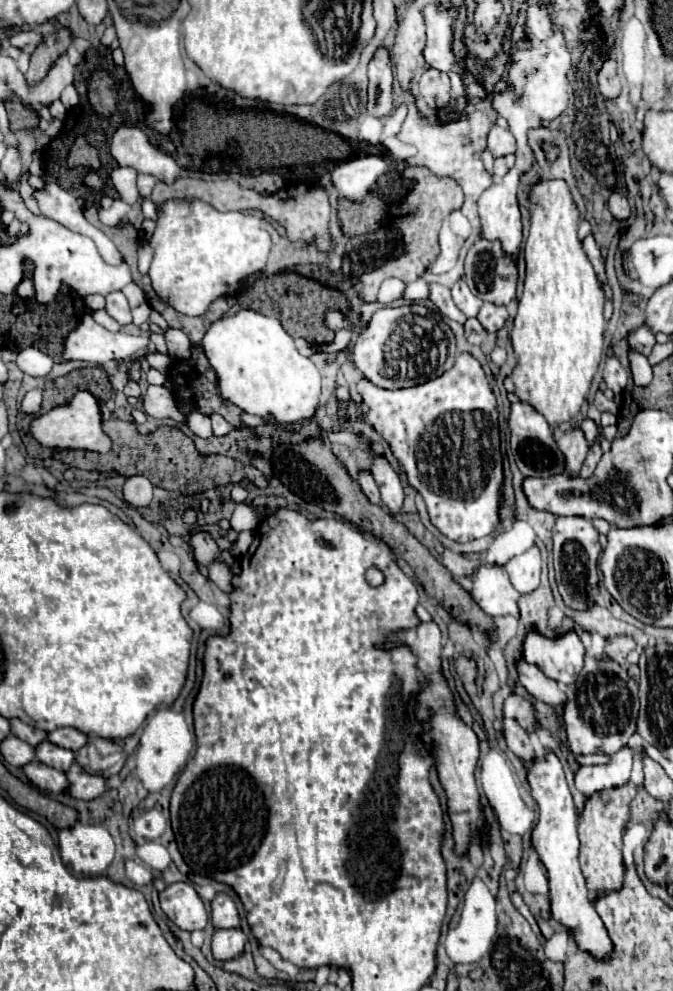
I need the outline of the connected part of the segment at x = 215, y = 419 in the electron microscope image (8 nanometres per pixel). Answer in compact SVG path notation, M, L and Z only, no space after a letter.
M212 413L210 419L212 419L212 429L214 429L216 435L224 435L224 433L230 431L230 423L224 417L220 417L218 413Z

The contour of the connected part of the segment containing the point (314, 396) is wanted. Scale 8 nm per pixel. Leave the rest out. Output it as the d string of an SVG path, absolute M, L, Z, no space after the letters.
M242 309L232 317L212 323L212 327L200 339L200 345L210 361L210 367L218 375L218 389L222 399L286 431L300 431L302 425L312 421L312 417L316 415L316 409L320 405L320 371L308 357L296 351L294 339L284 331L276 317L266 317L256 311Z

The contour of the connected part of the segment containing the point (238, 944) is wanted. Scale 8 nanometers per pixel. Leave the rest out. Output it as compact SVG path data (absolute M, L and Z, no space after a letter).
M218 929L212 937L212 955L218 961L234 959L242 953L246 945L246 935L242 929Z

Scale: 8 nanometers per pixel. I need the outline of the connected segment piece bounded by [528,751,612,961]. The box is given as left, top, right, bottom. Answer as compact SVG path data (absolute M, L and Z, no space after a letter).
M546 751L542 759L536 759L528 767L528 781L532 787L532 795L540 807L538 825L532 831L532 845L544 863L550 879L550 903L552 903L552 917L568 927L574 935L578 949L594 955L600 961L608 961L612 953L612 939L594 909L594 899L590 897L584 875L578 865L578 813L572 801L572 793L568 789L562 763L552 751Z

